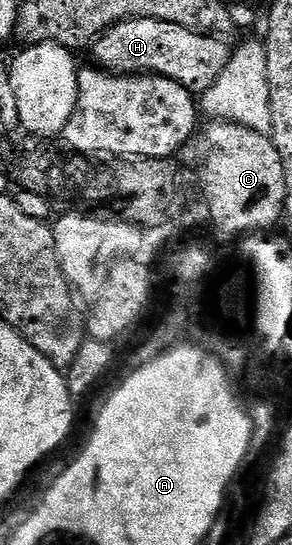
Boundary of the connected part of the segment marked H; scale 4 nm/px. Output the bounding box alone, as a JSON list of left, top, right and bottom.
[93,17,231,95]

